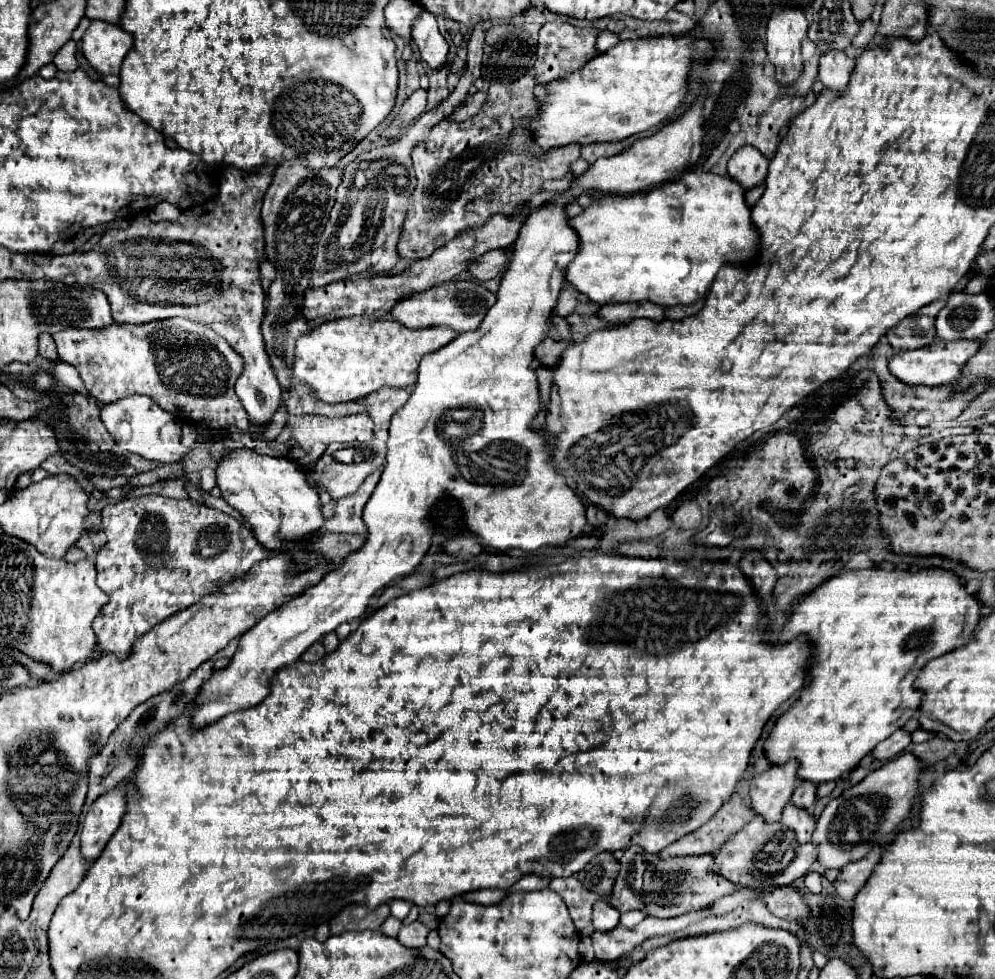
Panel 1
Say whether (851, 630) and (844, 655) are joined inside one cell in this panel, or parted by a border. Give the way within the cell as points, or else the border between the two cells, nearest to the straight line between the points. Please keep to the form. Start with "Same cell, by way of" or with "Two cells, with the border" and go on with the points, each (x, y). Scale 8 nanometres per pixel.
Same cell, by way of (846, 640), (848, 650)

